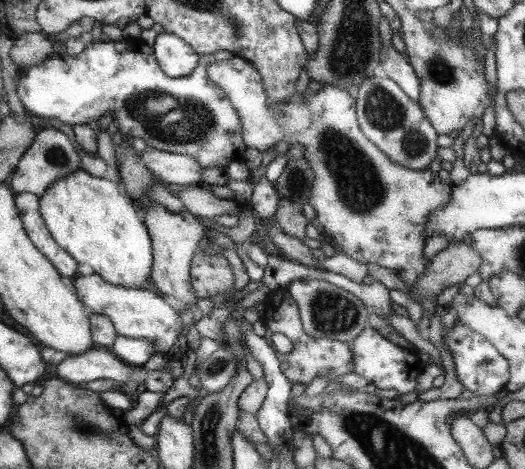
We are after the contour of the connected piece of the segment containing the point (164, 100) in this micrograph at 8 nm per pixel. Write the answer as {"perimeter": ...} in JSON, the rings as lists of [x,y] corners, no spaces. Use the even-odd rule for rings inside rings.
{"perimeter":[[[123,41],[90,42],[76,56],[53,54],[42,63],[28,67],[18,67],[16,93],[24,109],[44,119],[56,119],[66,125],[88,124],[101,115],[110,113],[120,135],[125,138],[140,137],[148,149],[167,151],[175,154],[192,156],[199,166],[208,169],[225,169],[230,163],[242,160],[242,152],[247,148],[243,143],[242,123],[231,100],[219,87],[207,77],[207,67],[213,61],[224,61],[232,58],[229,51],[199,56],[199,63],[190,75],[184,77],[168,76],[158,64],[155,57],[132,51]]]}

